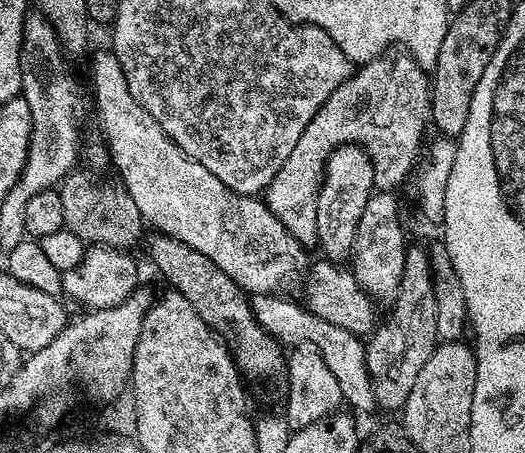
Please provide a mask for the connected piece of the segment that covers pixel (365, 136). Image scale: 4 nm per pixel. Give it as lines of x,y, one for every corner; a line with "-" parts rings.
391,49
377,55
372,61
361,64
351,75
337,87
324,101
324,105
308,121
308,129
300,133
300,141
288,153
288,161
272,177
272,181
266,186
264,202
269,211
276,216
300,241
302,246
310,249
318,242
316,233
316,209
318,194
322,188
322,178
326,172
326,162
332,152
345,146
346,143
354,143
358,147
365,147
370,154
370,160
374,163
374,185
380,191
394,191
410,175
414,162
418,159
418,150
422,147
422,134
426,131
426,123
431,122
430,117
430,80
427,68
422,67
414,59
413,55
405,49

